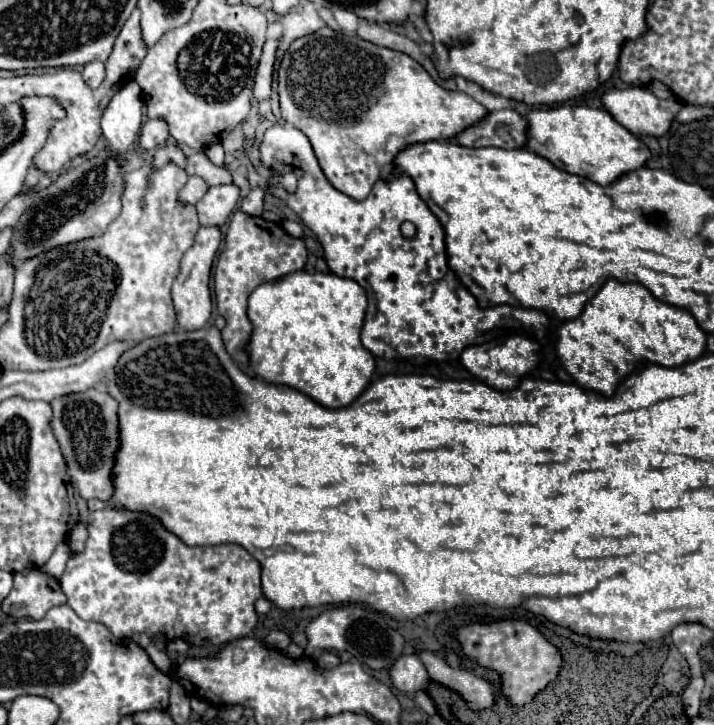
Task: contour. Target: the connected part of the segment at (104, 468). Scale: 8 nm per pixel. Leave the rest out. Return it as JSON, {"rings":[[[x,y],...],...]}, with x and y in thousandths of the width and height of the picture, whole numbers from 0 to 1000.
{"rings":[[[134,535],[120,541],[104,541],[70,552],[73,577],[70,588],[84,615],[84,623],[92,637],[95,657],[109,676],[112,687],[137,687],[151,690],[160,681],[157,648],[162,637],[162,623],[168,618],[168,588],[165,588],[165,554],[151,543]]]}

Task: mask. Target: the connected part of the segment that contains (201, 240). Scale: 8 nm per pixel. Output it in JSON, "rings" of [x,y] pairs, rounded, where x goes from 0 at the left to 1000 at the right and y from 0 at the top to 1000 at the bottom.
{"rings":[[[283,312],[275,323],[272,337],[261,345],[258,356],[255,356],[255,367],[252,367],[252,378],[241,392],[241,414],[244,414],[244,428],[246,428],[246,441],[252,447],[252,452],[269,458],[269,455],[280,455],[291,447],[294,441],[294,430],[297,430],[297,414],[294,414],[294,400],[291,400],[291,386],[294,386],[294,370],[297,370],[297,359],[300,350],[308,339],[308,314],[303,312]]]}

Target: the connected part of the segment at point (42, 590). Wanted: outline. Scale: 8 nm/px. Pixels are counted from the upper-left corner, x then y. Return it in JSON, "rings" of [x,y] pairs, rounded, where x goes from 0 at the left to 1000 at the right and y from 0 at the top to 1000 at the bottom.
{"rings":[[[48,783],[20,792],[20,808],[3,828],[3,844],[20,852],[59,855],[70,839],[84,833],[92,833],[92,822],[81,800]]]}

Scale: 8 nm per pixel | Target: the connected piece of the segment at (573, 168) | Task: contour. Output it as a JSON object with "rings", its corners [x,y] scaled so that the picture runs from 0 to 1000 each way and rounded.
{"rings":[[[779,146],[768,152],[742,152],[737,160],[737,204],[773,223],[779,232],[818,243],[835,254],[854,254],[863,243],[896,232],[910,218],[905,199],[891,193],[852,154],[826,146]]]}

